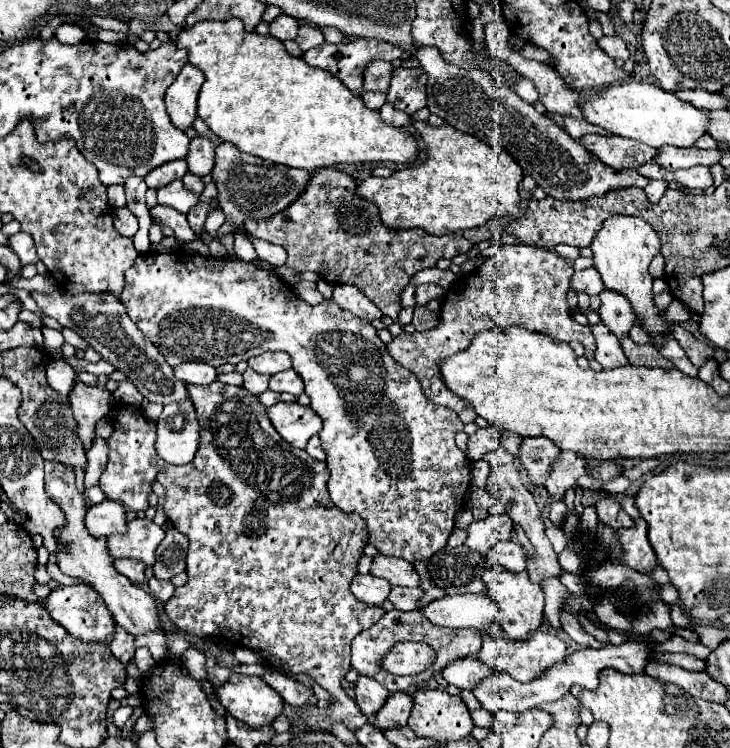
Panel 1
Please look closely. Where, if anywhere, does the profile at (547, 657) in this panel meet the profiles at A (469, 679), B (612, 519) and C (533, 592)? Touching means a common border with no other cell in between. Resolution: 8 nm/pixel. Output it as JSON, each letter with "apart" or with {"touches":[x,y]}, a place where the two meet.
{"A":{"touches":[485,664]},"B":"apart","C":{"touches":[521,639]}}

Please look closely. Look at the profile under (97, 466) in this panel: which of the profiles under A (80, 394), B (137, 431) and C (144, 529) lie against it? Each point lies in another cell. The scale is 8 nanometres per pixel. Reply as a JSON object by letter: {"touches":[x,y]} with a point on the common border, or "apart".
{"A":{"touches":[91,441]},"B":{"touches":[106,461]},"C":"apart"}

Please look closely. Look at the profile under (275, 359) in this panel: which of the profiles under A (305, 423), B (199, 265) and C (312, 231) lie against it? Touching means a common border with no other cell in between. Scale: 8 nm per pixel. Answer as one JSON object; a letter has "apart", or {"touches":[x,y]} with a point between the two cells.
{"A":"apart","B":{"touches":[274,350]},"C":"apart"}

